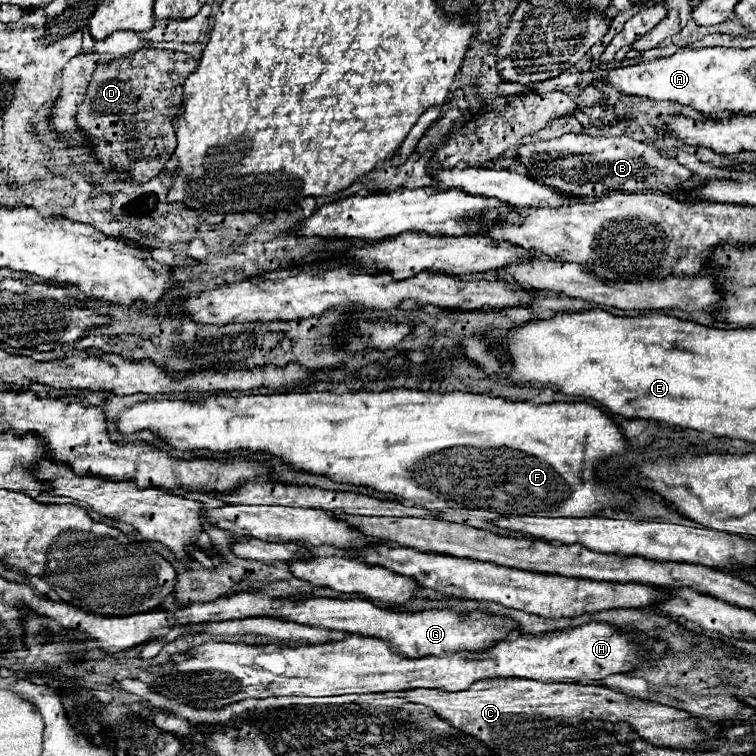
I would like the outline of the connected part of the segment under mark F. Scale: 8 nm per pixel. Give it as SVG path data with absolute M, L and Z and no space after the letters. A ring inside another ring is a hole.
M389 389L383 393L375 391L349 391L349 393L331 393L331 391L293 391L293 393L273 393L273 395L209 395L201 397L195 401L179 401L179 399L163 399L155 401L149 399L145 403L135 403L133 407L121 411L117 417L117 431L123 435L131 435L137 431L151 431L157 435L161 441L169 443L177 451L199 451L207 449L211 453L229 453L235 449L249 449L249 451L265 451L273 457L279 457L289 469L293 471L305 471L313 475L323 475L331 481L337 483L349 483L357 487L371 487L381 493L393 493L397 499L411 501L415 505L421 505L429 511L445 511L455 505L463 507L479 507L487 509L499 515L505 515L505 511L527 511L527 515L595 515L601 509L615 509L619 511L621 507L629 505L631 497L621 491L611 491L605 485L595 481L595 467L611 457L619 455L625 451L625 437L619 433L617 425L595 405L589 403L547 403L547 405L533 405L533 403L513 403L501 397L491 397L491 395L479 395L479 393L467 393L467 391L451 391L451 393L431 393L431 391L417 391L417 389Z

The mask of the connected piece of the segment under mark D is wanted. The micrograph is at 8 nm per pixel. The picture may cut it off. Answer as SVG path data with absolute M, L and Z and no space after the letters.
M141 49L131 57L97 67L77 123L93 141L95 155L105 167L133 173L135 183L147 183L165 169L177 147L173 117L181 113L183 83L195 67L197 61L187 53L161 49Z

